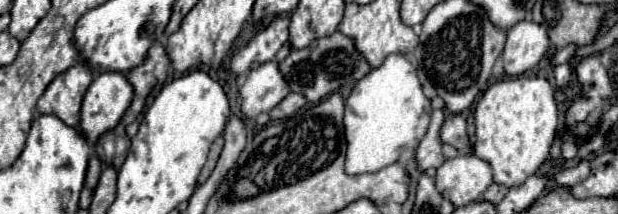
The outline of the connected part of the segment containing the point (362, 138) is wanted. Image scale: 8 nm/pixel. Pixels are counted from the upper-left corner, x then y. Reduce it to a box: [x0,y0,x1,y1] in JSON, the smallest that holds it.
[346,55,432,175]

